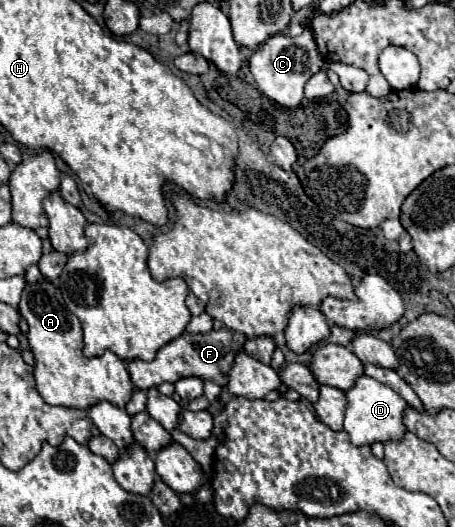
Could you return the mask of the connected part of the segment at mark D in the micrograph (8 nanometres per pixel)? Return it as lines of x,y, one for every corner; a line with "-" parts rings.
360,376
356,378
354,386
346,390
346,418
344,418
344,430
348,432
350,440
356,446
362,444
372,444
372,442
386,442
386,440
400,440
402,434
406,432
402,424
402,412
406,408
404,398
396,394
392,388
376,382
370,376

